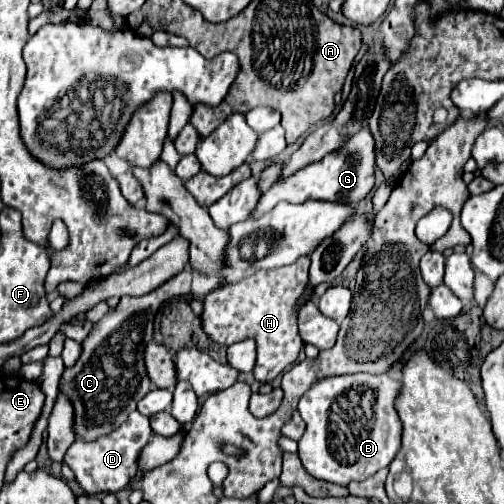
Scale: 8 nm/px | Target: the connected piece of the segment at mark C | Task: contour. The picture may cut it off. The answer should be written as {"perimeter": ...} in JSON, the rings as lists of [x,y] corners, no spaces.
{"perimeter":[[[181,271],[169,281],[165,281],[155,291],[141,297],[121,297],[119,305],[111,309],[103,321],[97,321],[91,333],[81,343],[81,355],[73,367],[65,367],[59,391],[71,401],[75,409],[73,429],[75,435],[83,441],[95,441],[117,429],[129,413],[137,409],[137,403],[147,391],[153,389],[153,383],[145,369],[145,345],[153,341],[153,321],[159,307],[173,299],[191,293],[191,271]]]}

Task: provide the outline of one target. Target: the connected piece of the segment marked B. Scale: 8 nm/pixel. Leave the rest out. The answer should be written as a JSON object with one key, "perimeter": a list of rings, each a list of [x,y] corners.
{"perimeter":[[[355,373],[343,377],[327,377],[315,383],[315,387],[309,389],[299,401],[299,413],[307,423],[307,429],[299,439],[299,457],[303,461],[303,467],[313,477],[337,485],[363,481],[375,475],[379,469],[389,467],[389,463],[395,459],[401,447],[401,435],[403,435],[403,423],[395,409],[395,399],[399,397],[399,393],[401,393],[401,381],[389,377],[387,373],[379,375]]]}

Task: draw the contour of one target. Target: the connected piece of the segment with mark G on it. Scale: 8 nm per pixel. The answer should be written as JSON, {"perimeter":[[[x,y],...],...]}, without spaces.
{"perimeter":[[[361,129],[359,135],[351,137],[349,145],[345,145],[343,149],[339,149],[335,153],[329,153],[319,163],[311,163],[311,165],[299,169],[299,173],[287,177],[287,181],[275,183],[259,199],[259,203],[253,209],[249,219],[259,219],[263,213],[269,213],[273,209],[273,205],[279,203],[279,201],[303,203],[307,199],[325,199],[325,201],[357,203],[359,199],[363,199],[373,189],[373,183],[375,183],[373,171],[375,171],[375,143],[373,143],[373,137],[371,137],[369,129]]]}

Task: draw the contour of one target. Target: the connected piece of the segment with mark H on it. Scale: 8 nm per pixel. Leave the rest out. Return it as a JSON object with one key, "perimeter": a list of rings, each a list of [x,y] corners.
{"perimeter":[[[299,257],[299,261],[293,265],[269,271],[261,269],[243,281],[227,283],[223,289],[211,291],[203,301],[203,329],[215,343],[231,345],[247,337],[257,341],[257,365],[253,373],[261,383],[269,383],[285,367],[295,363],[303,347],[303,341],[297,333],[295,305],[307,287],[307,271],[309,257]]]}

